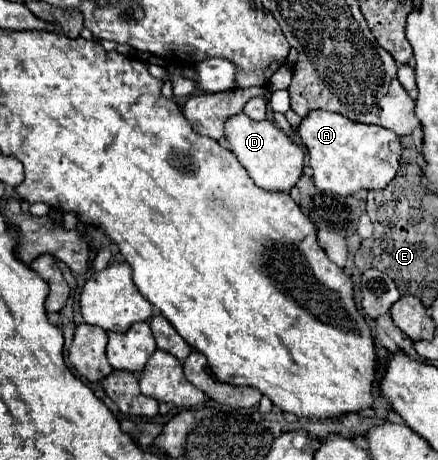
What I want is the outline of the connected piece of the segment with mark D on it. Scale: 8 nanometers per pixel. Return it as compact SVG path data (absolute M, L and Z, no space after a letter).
M235 114L227 118L225 138L229 150L249 172L251 180L265 190L291 190L303 174L303 148L297 142L291 142L291 138L269 120L255 122L245 114Z

